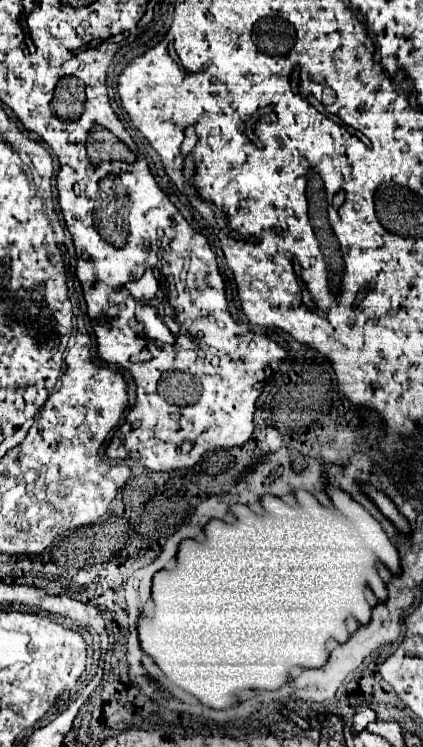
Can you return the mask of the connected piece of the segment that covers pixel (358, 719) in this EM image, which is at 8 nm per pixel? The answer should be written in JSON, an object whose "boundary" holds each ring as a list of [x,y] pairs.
{"boundary":[[[359,705],[359,707],[355,709],[353,725],[355,725],[355,729],[357,729],[357,731],[363,731],[363,729],[367,727],[367,723],[371,723],[373,719],[377,719],[375,711],[373,711],[371,707],[367,707],[367,705]]]}

